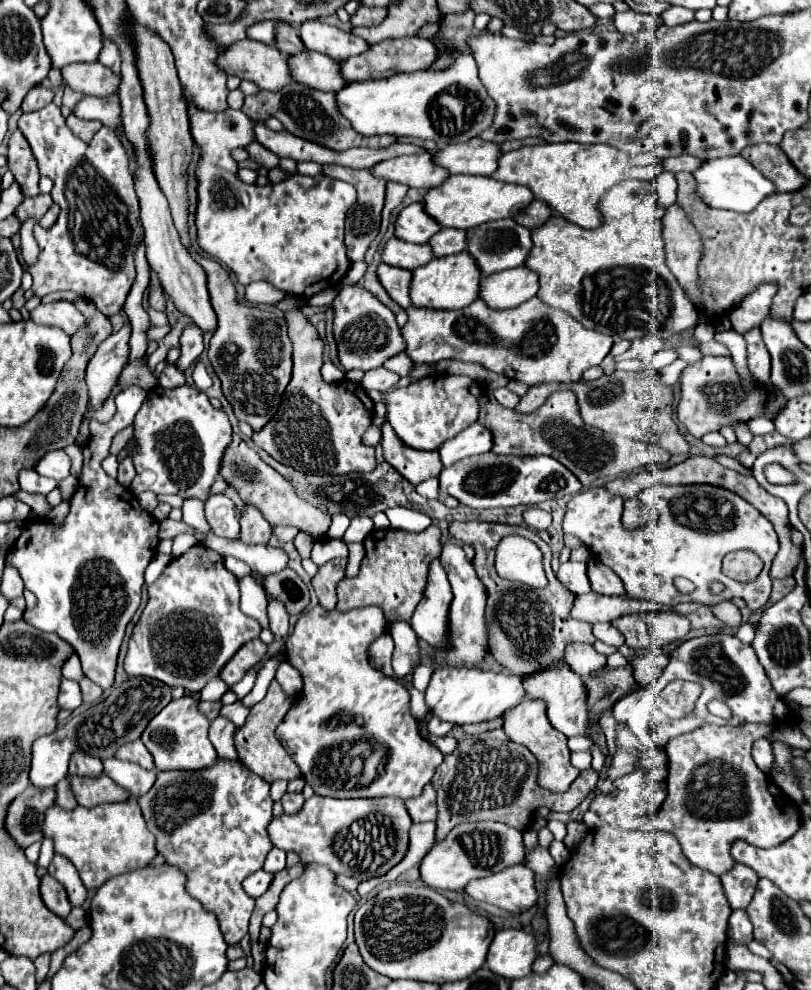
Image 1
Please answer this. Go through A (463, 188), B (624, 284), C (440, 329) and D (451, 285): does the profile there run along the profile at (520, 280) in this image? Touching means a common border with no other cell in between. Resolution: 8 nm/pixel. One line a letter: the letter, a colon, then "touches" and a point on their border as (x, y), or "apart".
A: apart
B: touches (537, 276)
C: touches (504, 308)
D: touches (478, 286)

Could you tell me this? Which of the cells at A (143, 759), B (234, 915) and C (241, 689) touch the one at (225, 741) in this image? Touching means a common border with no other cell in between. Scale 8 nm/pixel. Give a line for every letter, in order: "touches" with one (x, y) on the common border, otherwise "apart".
A: apart
B: touches (227, 759)
C: apart

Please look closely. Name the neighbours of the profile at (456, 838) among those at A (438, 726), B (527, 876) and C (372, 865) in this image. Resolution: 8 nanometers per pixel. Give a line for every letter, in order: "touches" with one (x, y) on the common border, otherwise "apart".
A: apart
B: touches (492, 874)
C: apart

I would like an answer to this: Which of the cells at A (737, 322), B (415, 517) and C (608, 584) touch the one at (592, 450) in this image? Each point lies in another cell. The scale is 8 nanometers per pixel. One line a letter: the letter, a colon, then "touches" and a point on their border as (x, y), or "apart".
A: apart
B: apart
C: apart

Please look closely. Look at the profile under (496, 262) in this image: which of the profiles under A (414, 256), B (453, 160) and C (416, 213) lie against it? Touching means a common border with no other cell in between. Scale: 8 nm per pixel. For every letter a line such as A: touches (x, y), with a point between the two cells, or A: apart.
A: apart
B: apart
C: apart

